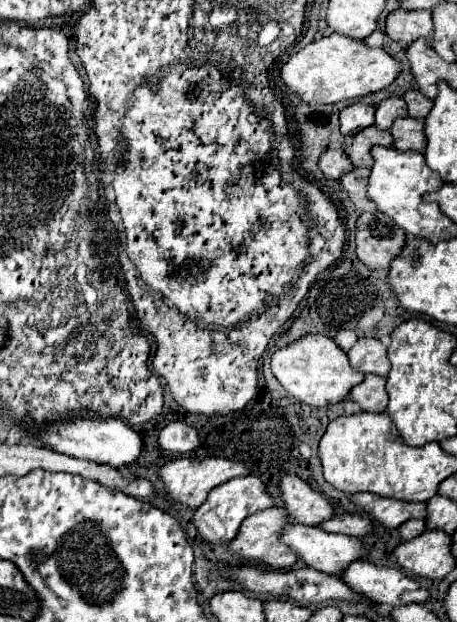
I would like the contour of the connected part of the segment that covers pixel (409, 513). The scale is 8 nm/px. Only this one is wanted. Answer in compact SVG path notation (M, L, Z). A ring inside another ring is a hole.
M357 493L351 497L367 515L375 517L381 525L397 529L409 519L427 517L426 502L389 501L387 497L373 497L373 493Z

